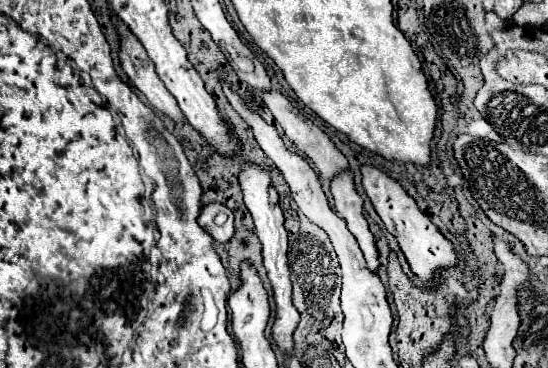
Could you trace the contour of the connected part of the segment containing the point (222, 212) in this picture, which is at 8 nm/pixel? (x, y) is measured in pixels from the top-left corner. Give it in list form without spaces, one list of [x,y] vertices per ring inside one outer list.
[[[221,203],[205,205],[199,215],[199,225],[217,241],[227,243],[233,237],[233,211]]]

